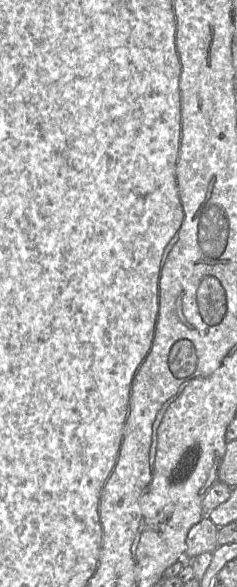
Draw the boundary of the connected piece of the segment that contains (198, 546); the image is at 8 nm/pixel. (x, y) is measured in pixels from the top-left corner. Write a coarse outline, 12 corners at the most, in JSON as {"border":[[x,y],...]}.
{"border":[[204,516],[188,532],[184,560],[212,553],[218,529]]}

